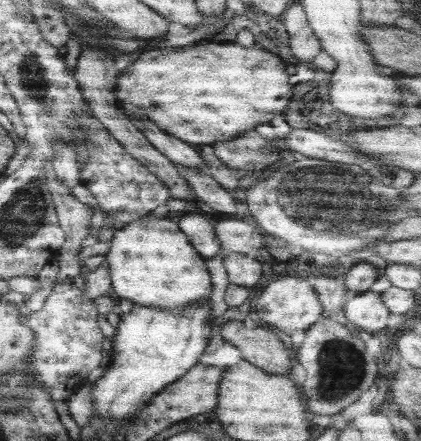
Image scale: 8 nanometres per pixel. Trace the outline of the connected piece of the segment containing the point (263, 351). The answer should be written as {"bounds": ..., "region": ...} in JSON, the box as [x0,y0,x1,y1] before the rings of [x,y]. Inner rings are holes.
{"bounds":[220,321,292,375],"region":[[[230,321],[222,325],[220,333],[226,342],[238,348],[243,360],[258,366],[258,369],[274,375],[289,373],[292,353],[268,327],[261,325],[246,329],[240,321]]]}

